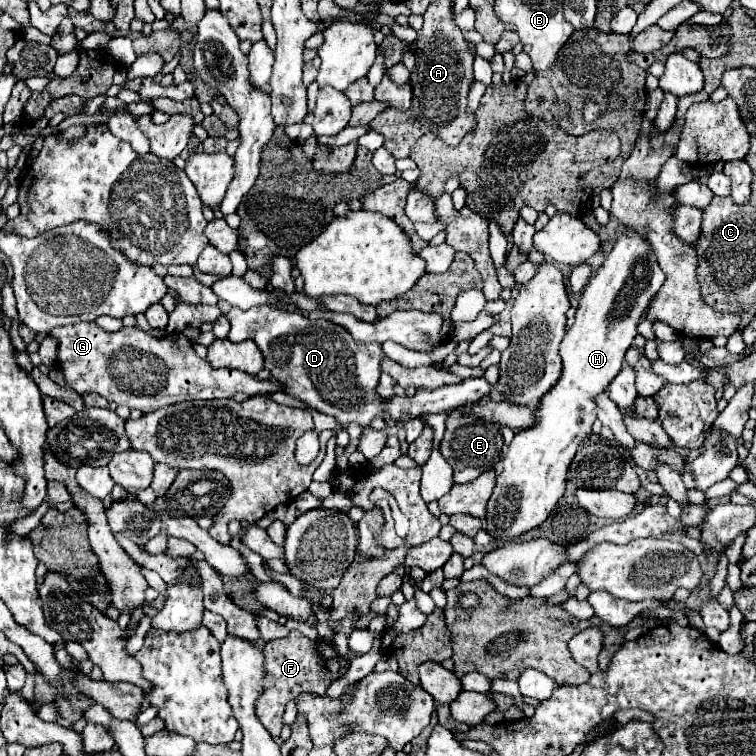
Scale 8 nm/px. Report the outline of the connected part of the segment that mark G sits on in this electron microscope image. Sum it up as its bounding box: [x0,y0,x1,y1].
[50,322,282,412]

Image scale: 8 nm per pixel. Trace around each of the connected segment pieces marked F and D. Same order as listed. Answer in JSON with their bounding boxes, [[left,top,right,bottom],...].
[[256,630,338,738],[226,306,492,428]]

